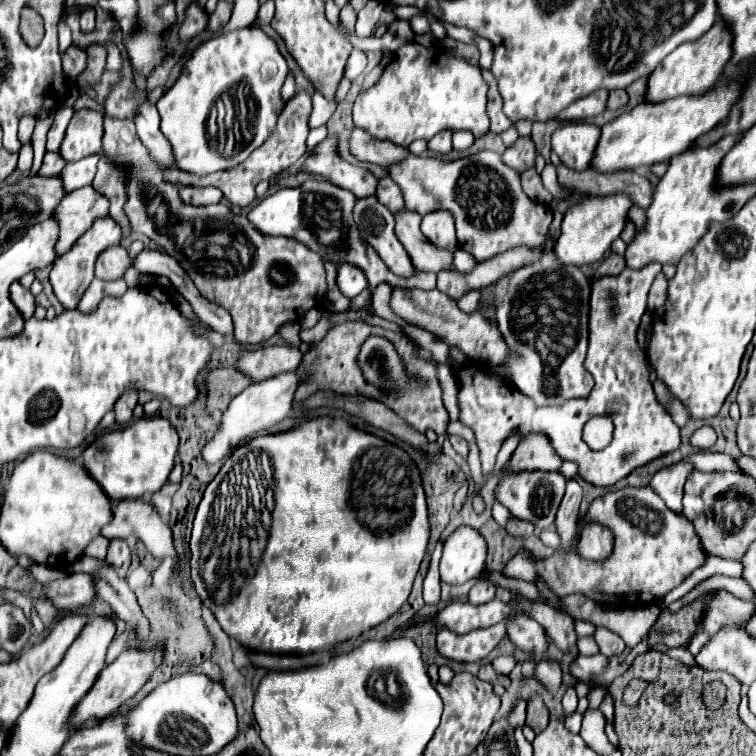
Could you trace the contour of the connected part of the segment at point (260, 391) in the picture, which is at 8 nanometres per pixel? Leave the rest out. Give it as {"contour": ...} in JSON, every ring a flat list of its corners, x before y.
{"contour":[[283,372,279,376,273,376,269,380,251,384,249,388,245,388,241,394,237,394,227,410,221,416,221,424,217,426,217,432,213,434,211,440,207,440,207,444,201,450,201,456,207,464,215,464,219,462,223,456,227,456,241,440,245,438,255,438,263,432,267,432,269,428,273,428,275,424,279,424,285,416,289,416,291,412,291,402,293,402,293,392,297,388,297,374,295,372]]}

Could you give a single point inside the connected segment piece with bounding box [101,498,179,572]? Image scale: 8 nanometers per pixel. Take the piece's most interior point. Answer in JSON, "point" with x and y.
{"point":[139,517]}

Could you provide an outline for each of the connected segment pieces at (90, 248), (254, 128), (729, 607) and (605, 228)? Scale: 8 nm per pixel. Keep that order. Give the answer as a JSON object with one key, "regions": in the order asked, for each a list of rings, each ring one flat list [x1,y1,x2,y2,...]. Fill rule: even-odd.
{"regions":[[[105,216,105,218,99,218,75,244,73,248,59,256,51,268,51,284,53,284,53,292,57,296,57,300,67,308,77,308,83,292,87,290,87,286,91,284,91,280,95,278,93,276,93,264,95,264,95,258,99,256,99,252,103,248,109,248,113,244,117,244,121,240,121,226,115,224,115,220,111,220,111,216]],[[243,28,201,42,191,54,191,58,183,64,177,82,157,102,157,110,161,116,161,132,171,140,177,166,181,170,203,176,243,162,273,134,277,126,277,118,285,106,281,98,281,86,285,82,287,72,287,60,279,52,277,42,271,36,267,36,261,28],[239,80,247,80,251,84,251,94,255,100,253,108,251,104,247,104,247,108,233,108,233,104,225,104,223,98,227,96,229,86]],[[719,590,707,610,707,616,703,618,703,626,691,638,691,644,687,648,691,650,691,654,697,654,699,648,703,648,711,640,711,636,715,636,719,630,745,626,753,612,755,612,753,602,743,602,731,596,729,592]],[[615,194,615,196,589,196,581,204,573,206,561,224,561,236,557,238,553,252,561,264,571,264,571,266,585,266,599,262,605,252,611,248,611,242,621,234,625,220,627,220,627,210,633,206,627,194]]]}

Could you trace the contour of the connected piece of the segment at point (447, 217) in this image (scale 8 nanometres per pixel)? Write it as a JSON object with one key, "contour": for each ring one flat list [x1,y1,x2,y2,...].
{"contour":[[437,210,423,216,421,232,431,240,435,248,455,252,457,250,457,238,455,238,455,226,453,216,447,210]]}

